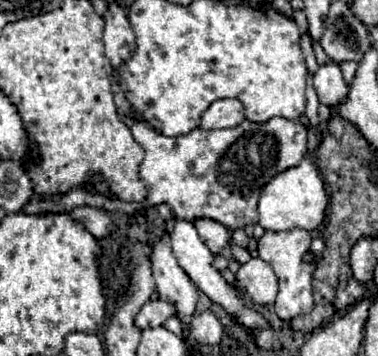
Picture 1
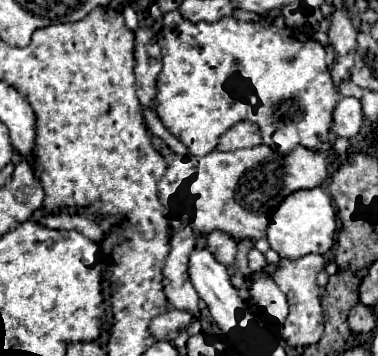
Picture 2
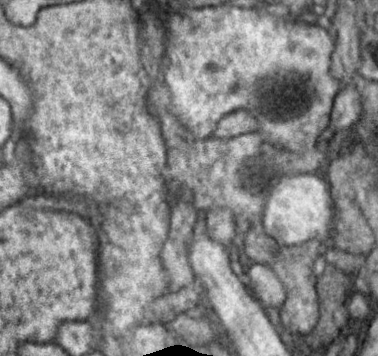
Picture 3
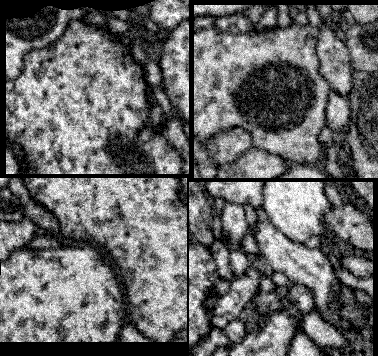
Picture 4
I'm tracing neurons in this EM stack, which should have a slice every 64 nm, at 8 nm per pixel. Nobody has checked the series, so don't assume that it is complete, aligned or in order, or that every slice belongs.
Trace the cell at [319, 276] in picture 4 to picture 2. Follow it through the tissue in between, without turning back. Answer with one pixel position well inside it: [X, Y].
[256, 260]

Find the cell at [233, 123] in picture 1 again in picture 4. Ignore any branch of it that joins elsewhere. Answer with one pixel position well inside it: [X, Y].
[226, 147]

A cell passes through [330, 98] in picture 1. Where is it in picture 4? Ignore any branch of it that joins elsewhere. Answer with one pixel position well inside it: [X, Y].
[339, 109]

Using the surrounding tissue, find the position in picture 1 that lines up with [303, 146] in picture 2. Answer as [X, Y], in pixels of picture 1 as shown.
[283, 121]

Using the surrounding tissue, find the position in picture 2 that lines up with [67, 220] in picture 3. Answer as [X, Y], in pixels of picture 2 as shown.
[69, 240]

